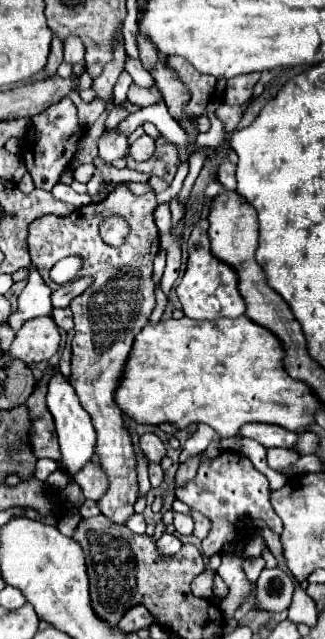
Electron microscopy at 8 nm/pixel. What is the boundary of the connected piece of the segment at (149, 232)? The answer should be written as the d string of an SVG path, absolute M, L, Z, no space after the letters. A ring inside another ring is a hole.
M119 184L103 202L81 206L69 216L47 214L33 220L33 224L29 224L27 236L31 262L37 266L39 274L51 290L57 290L57 284L49 278L51 266L71 254L79 254L85 260L77 278L93 278L93 284L83 294L75 296L69 304L75 318L69 382L75 388L81 406L93 420L93 426L97 430L99 464L109 482L107 492L97 504L101 508L101 514L117 524L125 524L125 520L133 514L133 504L139 494L135 452L131 446L131 436L123 426L123 414L115 402L115 390L119 388L119 382L123 378L133 340L147 324L147 318L155 308L155 284L151 280L153 258L159 252L159 232L153 220L155 206L157 200L153 190L137 196L129 190L129 184ZM109 216L121 216L131 228L129 236L119 248L109 246L99 234L99 224Z

